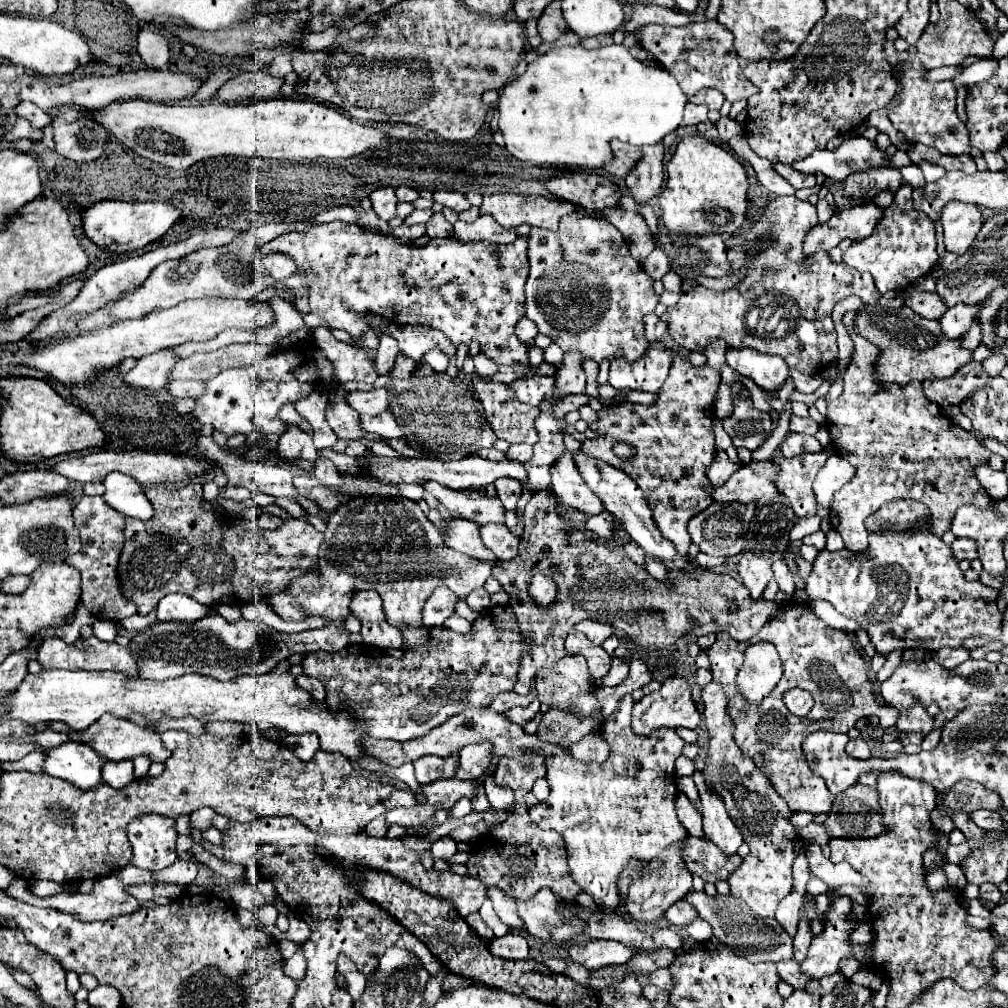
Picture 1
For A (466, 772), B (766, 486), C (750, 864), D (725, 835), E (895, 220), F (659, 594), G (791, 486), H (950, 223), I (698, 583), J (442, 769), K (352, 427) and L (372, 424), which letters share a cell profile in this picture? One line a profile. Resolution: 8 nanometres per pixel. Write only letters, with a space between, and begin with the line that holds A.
A
B
C
D
E
F I
G
H
J
K
L

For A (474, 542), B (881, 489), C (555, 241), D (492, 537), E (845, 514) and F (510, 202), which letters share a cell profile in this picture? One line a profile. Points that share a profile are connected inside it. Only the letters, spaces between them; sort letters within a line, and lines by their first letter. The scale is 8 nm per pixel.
A
B E
C
D
F

